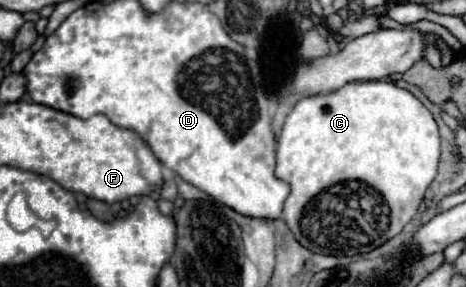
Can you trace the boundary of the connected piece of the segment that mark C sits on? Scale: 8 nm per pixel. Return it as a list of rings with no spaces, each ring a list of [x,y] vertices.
[[[390,80],[348,82],[328,94],[302,98],[286,116],[278,136],[274,174],[292,186],[284,220],[296,240],[318,254],[356,256],[394,238],[416,214],[432,184],[440,158],[440,132],[430,110]]]

